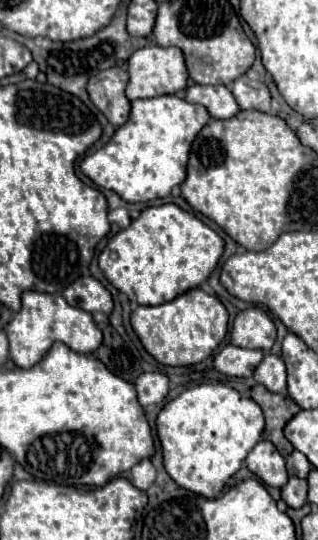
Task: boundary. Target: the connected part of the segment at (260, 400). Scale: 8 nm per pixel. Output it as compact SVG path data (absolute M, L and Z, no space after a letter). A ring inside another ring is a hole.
M255 385L251 389L251 399L263 409L265 413L265 431L263 437L267 441L271 441L279 453L283 453L283 457L289 457L293 451L293 445L285 439L283 435L283 427L287 425L287 421L301 411L301 407L295 407L295 401L289 395L283 393L271 393L267 391L263 385Z

